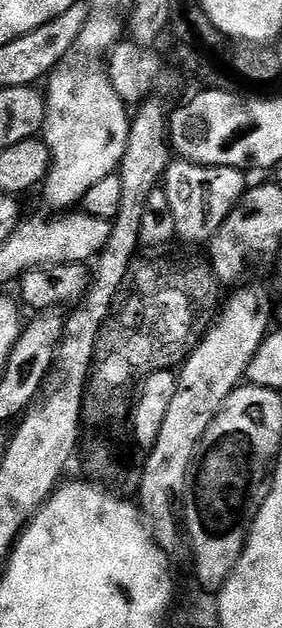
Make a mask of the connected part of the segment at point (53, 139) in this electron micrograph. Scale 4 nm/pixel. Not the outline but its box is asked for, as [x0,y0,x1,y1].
[42,69,130,209]

